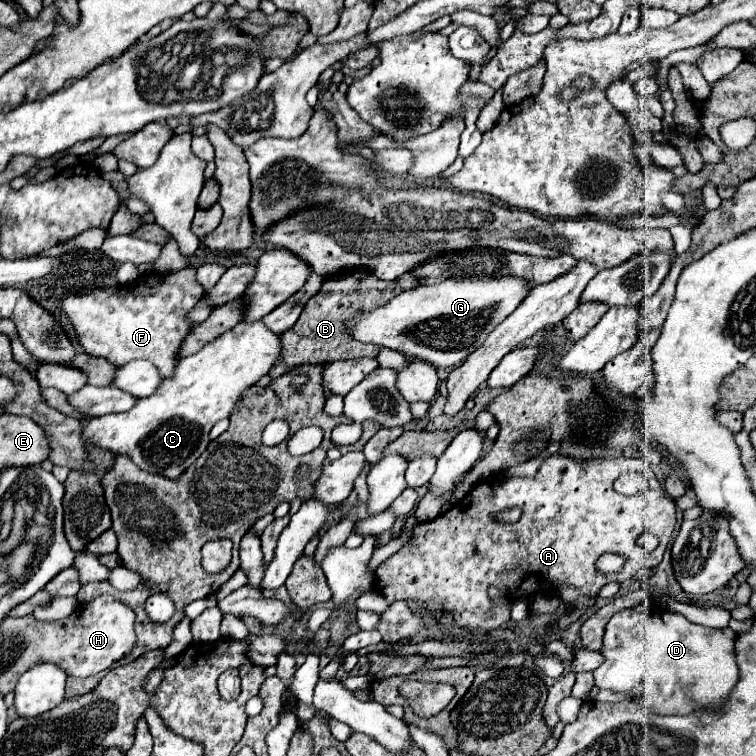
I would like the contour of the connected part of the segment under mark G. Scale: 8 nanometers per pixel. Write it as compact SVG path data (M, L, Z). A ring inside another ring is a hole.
M516 276L444 280L432 286L422 284L398 294L374 312L358 314L348 326L352 336L360 342L388 346L406 356L430 362L436 368L452 368L466 360L488 334L520 306L530 290L528 280L516 280Z

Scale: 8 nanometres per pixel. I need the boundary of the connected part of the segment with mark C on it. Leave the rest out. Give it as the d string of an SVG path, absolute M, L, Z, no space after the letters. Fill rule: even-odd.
M262 320L240 322L236 328L224 332L212 344L206 344L200 352L182 358L176 366L174 378L166 378L152 396L140 398L132 410L124 414L106 414L88 420L82 428L82 438L92 440L96 446L106 448L112 454L128 454L134 460L134 464L142 470L162 474L168 478L178 478L206 450L212 426L222 418L230 418L230 414L242 398L242 392L254 386L264 374L268 374L278 360L280 336L268 330Z

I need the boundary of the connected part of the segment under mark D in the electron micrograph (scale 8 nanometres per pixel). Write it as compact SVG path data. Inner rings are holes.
M624 608L612 614L606 624L604 646L600 650L606 662L594 670L594 680L598 688L624 692L634 700L646 702L648 710L656 714L692 714L696 710L720 710L738 682L734 648L736 634L730 628L706 628L670 610L654 614L638 612L636 608Z

